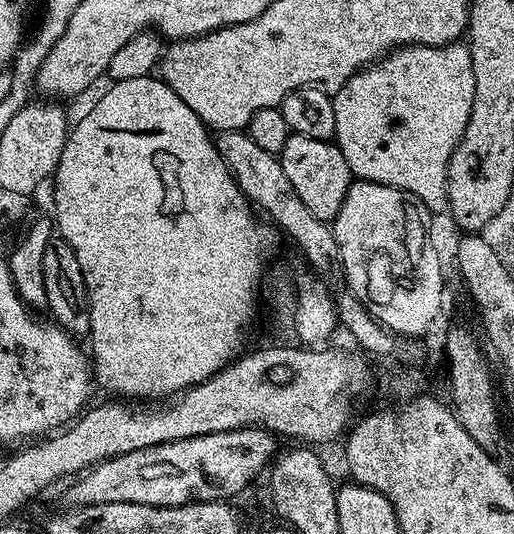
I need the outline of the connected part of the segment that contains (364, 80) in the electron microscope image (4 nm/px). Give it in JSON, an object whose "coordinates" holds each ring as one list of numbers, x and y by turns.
{"coordinates":[[455,41,450,42,447,46,402,46,394,50,393,53,385,55,380,62,366,66,355,76,351,76,351,80,347,80,347,84,343,84,343,88,339,88,337,93,332,95,332,100,335,104,335,132,337,133,335,141,338,148,343,152,354,179,383,184,384,186,394,186,400,190,411,192,411,196,418,198,430,215,441,213,444,215,448,211,447,168,451,156,467,128,467,120,471,116,471,100,475,100,475,72,468,45]]}

